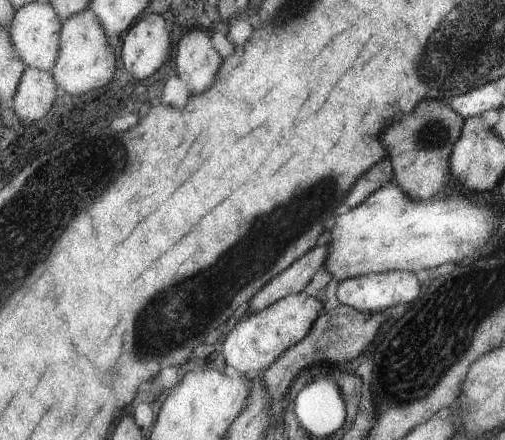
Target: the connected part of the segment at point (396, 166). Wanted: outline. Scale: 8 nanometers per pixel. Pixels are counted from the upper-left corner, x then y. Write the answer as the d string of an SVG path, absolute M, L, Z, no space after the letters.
M420 100L420 104L410 112L394 120L384 128L382 144L386 146L387 156L368 168L348 190L343 204L354 207L364 202L372 192L393 182L411 200L433 198L450 180L448 166L451 149L460 136L464 119L450 106L440 100Z

